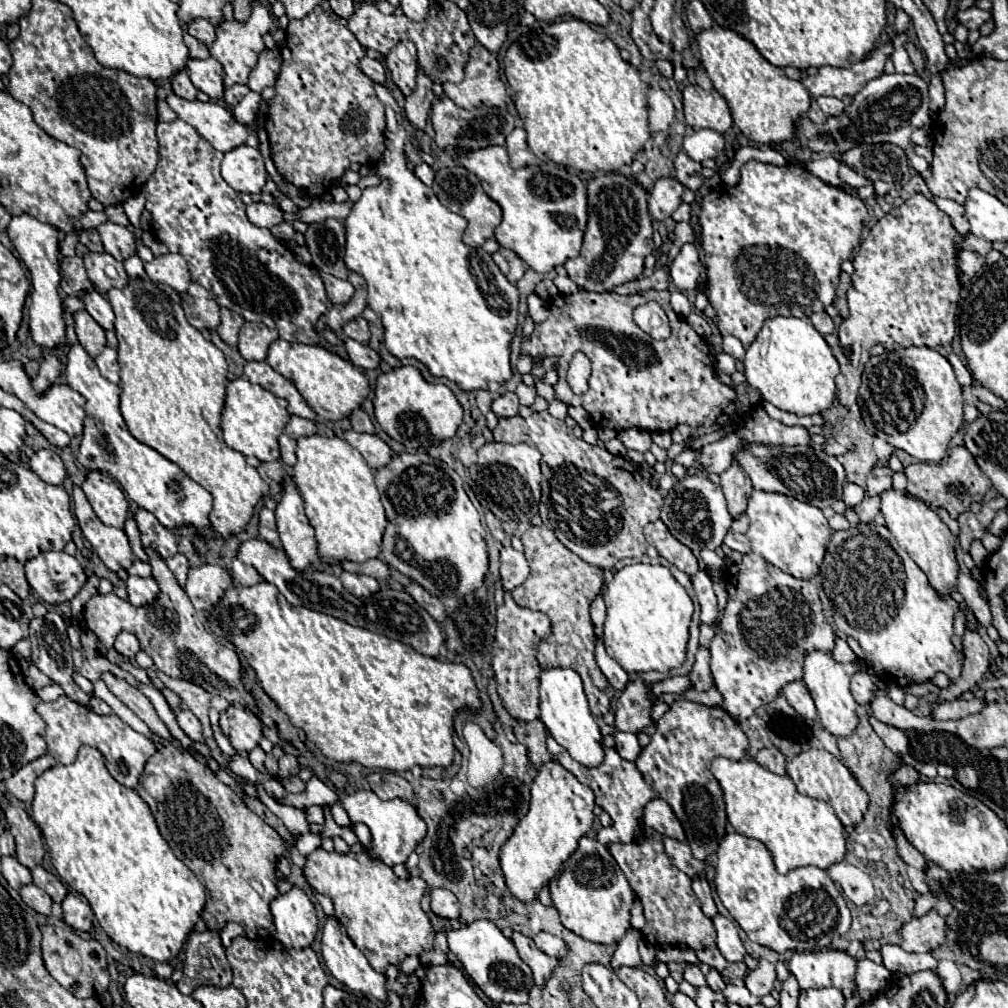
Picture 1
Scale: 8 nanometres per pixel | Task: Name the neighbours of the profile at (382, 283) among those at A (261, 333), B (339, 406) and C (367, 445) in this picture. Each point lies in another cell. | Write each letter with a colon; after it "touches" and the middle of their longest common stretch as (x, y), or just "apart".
A: apart
B: apart
C: apart

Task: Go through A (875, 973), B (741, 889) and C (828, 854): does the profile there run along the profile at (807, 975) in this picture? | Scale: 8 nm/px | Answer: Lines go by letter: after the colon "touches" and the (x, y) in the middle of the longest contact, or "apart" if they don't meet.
A: touches (854, 975)
B: touches (811, 950)
C: apart

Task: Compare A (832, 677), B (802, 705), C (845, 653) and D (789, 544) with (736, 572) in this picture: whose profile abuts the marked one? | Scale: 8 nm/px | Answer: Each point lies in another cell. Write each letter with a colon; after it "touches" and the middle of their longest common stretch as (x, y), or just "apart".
A: touches (805, 657)
B: touches (789, 683)
C: touches (834, 644)
D: touches (780, 568)

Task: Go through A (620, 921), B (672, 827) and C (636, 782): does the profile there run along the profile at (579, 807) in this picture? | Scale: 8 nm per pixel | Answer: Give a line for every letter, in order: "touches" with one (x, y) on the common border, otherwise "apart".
A: touches (566, 858)
B: apart
C: touches (577, 778)

